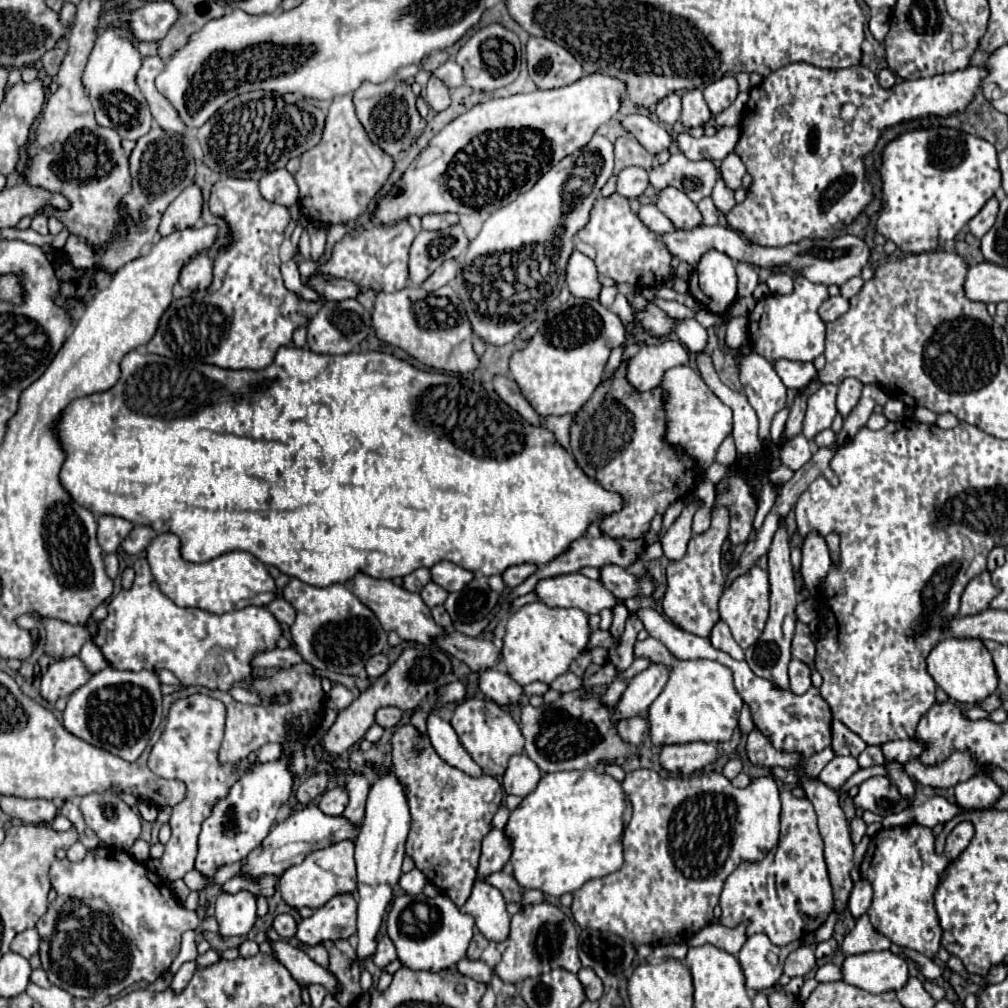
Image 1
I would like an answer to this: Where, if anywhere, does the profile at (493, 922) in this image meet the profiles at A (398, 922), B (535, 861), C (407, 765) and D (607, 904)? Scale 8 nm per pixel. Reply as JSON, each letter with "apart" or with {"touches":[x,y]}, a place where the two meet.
{"A":{"touches":[470,916]},"B":"apart","C":{"touches":[469,894]},"D":"apart"}

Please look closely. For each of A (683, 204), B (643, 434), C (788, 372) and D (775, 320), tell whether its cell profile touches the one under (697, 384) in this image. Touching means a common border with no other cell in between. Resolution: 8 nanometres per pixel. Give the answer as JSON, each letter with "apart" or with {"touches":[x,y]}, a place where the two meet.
{"A":"apart","B":{"touches":[665,433]},"C":"apart","D":"apart"}

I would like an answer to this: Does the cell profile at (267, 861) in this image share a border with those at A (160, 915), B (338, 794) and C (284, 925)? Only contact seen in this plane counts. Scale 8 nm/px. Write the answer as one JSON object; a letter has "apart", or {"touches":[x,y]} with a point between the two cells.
{"A":"apart","B":{"touches":[324,812]},"C":"apart"}

